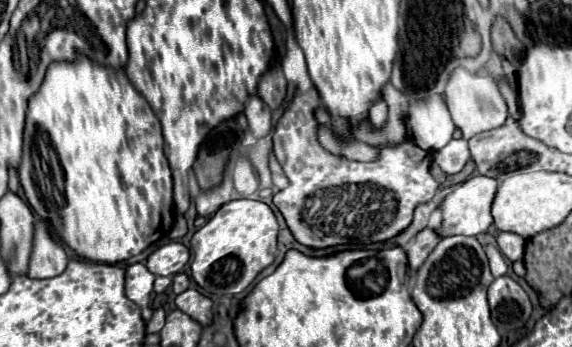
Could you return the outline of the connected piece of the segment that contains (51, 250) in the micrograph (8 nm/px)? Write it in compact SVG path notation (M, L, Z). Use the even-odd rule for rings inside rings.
M42 221L36 223L34 233L34 249L30 255L30 267L28 277L32 279L50 279L60 275L68 265L66 251L52 241L52 237L46 231L46 225Z

